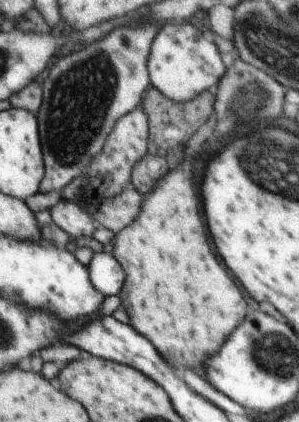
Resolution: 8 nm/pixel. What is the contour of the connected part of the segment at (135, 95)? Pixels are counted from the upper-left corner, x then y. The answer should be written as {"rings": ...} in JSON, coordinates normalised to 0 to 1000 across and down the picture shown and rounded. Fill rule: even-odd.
{"rings":[[[415,62],[355,90],[301,102],[288,114],[214,133],[167,166],[161,190],[144,201],[144,237],[127,261],[134,344],[151,374],[151,422],[130,443],[134,457],[207,455],[247,424],[268,419],[304,393],[324,367],[344,360],[358,329],[385,296],[478,242],[478,230],[505,201],[492,149],[508,100],[522,88],[522,62]]]}

